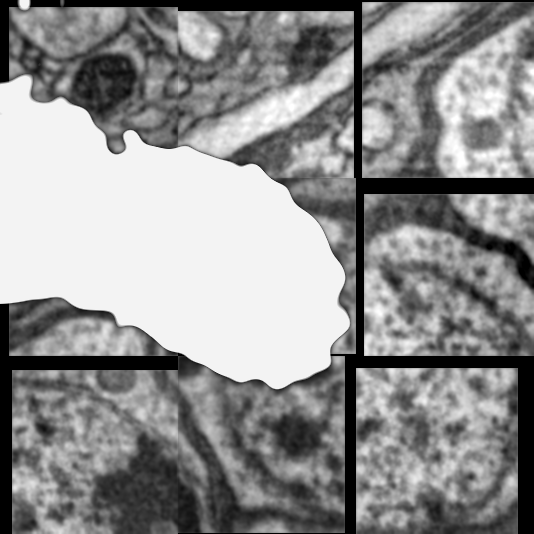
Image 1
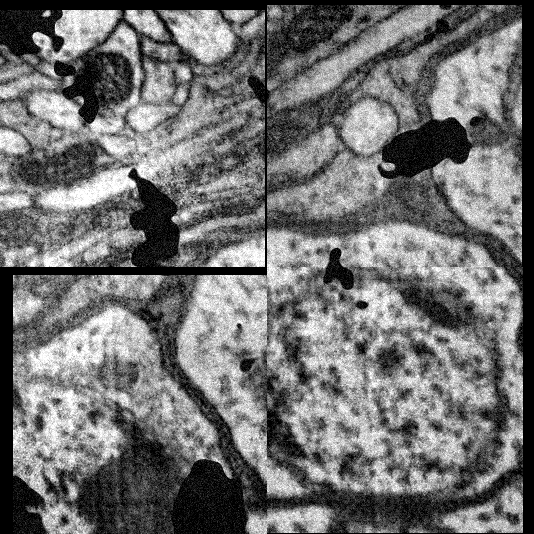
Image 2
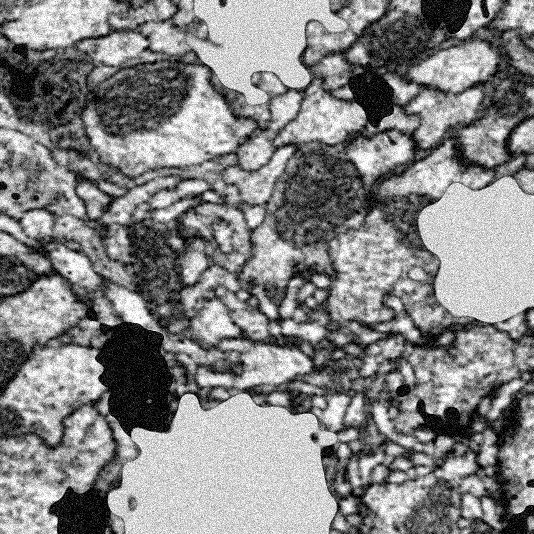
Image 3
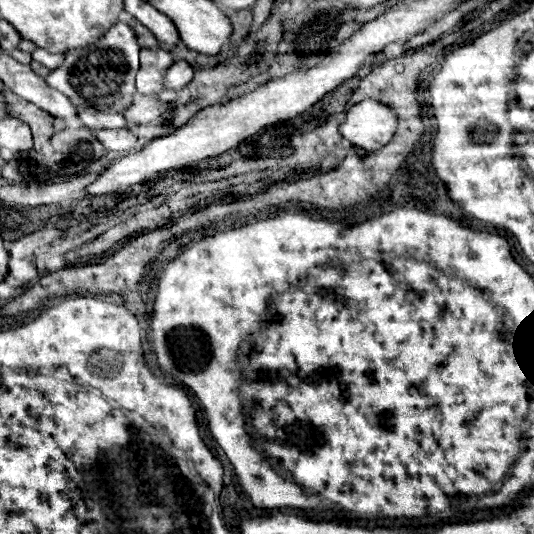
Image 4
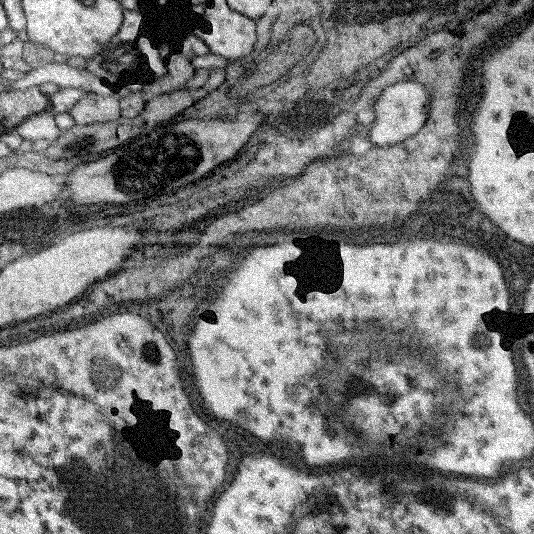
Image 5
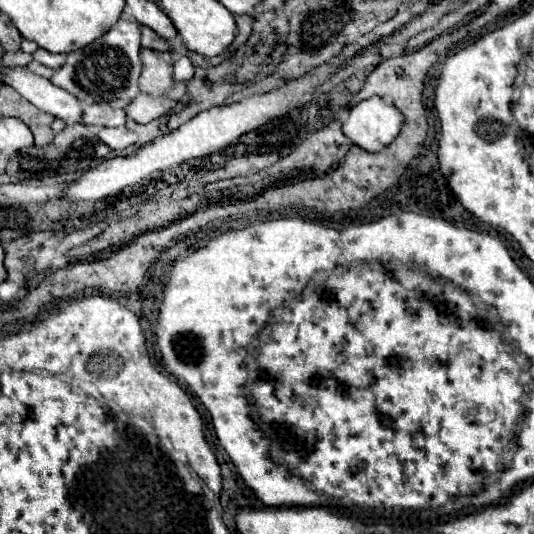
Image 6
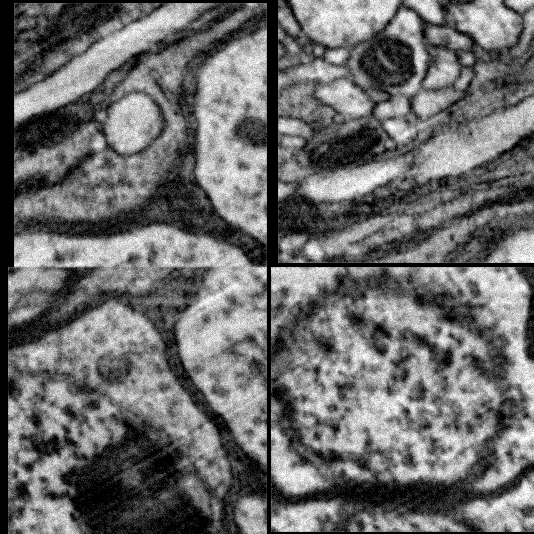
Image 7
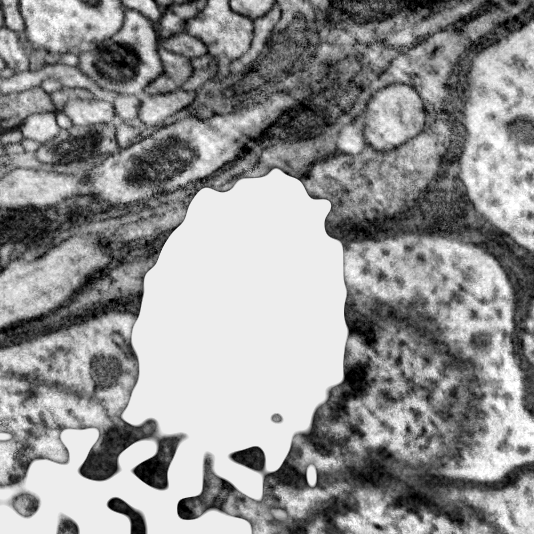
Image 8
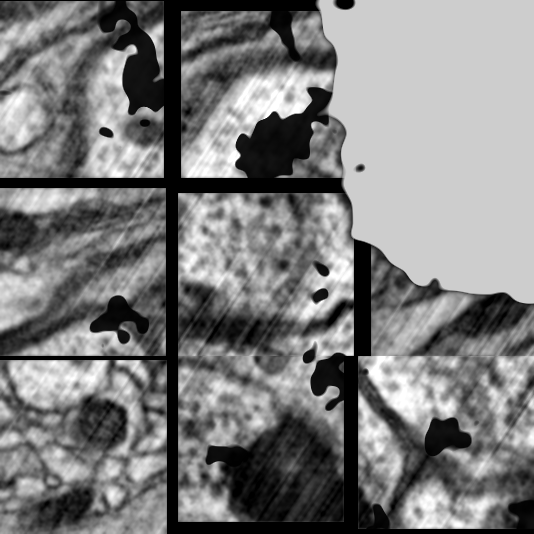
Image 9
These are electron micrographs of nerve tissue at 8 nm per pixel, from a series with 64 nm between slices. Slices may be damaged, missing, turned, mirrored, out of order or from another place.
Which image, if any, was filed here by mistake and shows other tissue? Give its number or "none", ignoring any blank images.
3

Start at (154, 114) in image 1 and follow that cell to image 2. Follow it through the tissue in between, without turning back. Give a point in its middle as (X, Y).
(143, 118)

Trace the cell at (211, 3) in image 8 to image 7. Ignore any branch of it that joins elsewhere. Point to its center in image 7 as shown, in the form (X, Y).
(493, 26)

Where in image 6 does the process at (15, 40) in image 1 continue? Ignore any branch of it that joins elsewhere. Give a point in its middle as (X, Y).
(10, 40)

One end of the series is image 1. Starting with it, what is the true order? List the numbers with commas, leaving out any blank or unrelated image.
1, 4, 6, 2, 7, 9, 8, 5

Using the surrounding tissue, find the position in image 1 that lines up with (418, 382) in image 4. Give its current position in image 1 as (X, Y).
(402, 393)

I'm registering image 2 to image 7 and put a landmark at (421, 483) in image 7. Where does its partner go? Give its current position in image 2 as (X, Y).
(406, 483)

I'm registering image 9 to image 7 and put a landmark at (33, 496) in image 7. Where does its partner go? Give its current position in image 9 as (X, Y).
(191, 483)

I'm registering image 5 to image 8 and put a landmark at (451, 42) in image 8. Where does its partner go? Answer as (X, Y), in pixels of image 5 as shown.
(451, 42)

